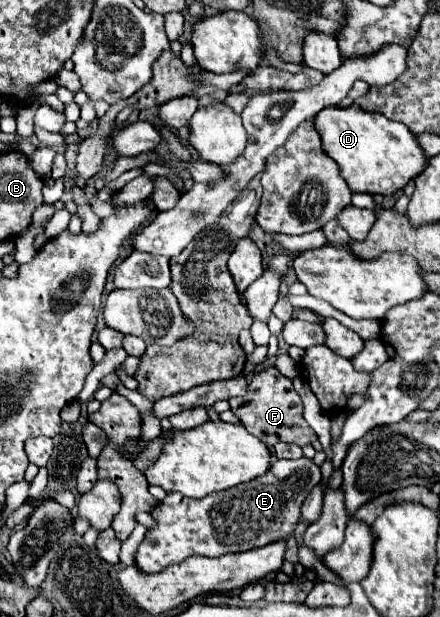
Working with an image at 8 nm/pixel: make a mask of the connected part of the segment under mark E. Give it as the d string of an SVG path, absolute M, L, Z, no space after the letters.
M299 457L299 459L275 459L271 465L271 471L267 471L265 475L261 475L249 483L231 487L227 491L211 493L203 499L189 499L189 497L183 497L181 493L169 493L159 503L159 507L151 513L155 517L157 525L151 531L147 531L143 543L139 545L139 551L135 557L137 567L145 573L159 573L165 567L169 567L173 563L181 563L191 555L221 557L225 553L241 553L241 551L265 547L269 543L287 541L297 527L299 509L303 505L303 499L319 483L321 483L321 467L309 457Z

